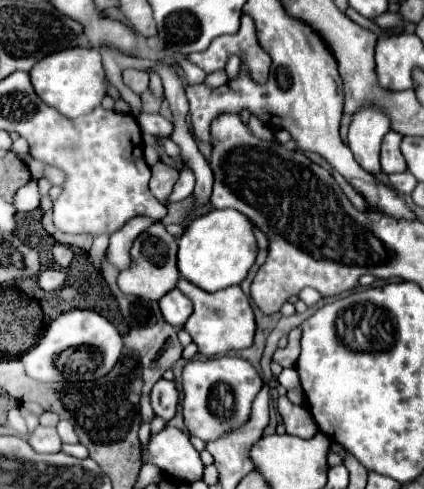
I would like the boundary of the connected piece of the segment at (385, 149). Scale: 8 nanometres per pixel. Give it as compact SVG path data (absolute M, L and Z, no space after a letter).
M389 132L383 138L383 146L381 146L381 168L385 174L393 174L393 172L405 172L407 164L405 158L399 150L403 136L397 132Z

